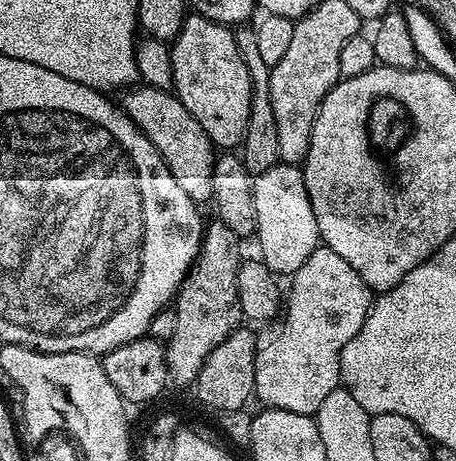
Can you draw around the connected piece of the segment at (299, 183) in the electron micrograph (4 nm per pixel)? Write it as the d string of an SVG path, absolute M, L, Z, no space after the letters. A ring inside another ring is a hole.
M279 162L257 175L253 182L255 193L255 239L259 241L260 258L273 273L292 276L320 244L318 222L311 208L304 170L296 164Z

